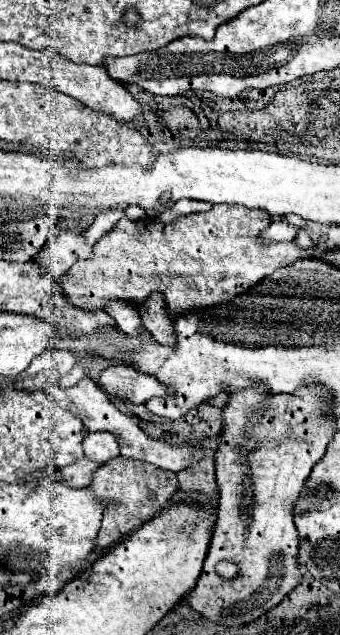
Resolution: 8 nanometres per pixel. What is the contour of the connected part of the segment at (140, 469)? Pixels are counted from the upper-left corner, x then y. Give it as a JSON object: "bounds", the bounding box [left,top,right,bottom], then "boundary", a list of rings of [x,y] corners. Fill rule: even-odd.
{"bounds":[90,456,178,548],"boundary":[[[118,456],[118,458],[110,460],[108,464],[104,464],[102,468],[98,468],[94,472],[94,480],[90,484],[92,492],[104,500],[114,500],[118,504],[112,504],[106,508],[96,544],[100,548],[112,548],[122,538],[126,538],[132,530],[140,528],[150,518],[154,518],[160,510],[172,506],[174,494],[176,494],[176,484],[178,484],[176,474],[172,474],[168,470],[160,470],[154,464],[124,458],[124,456]]]}

